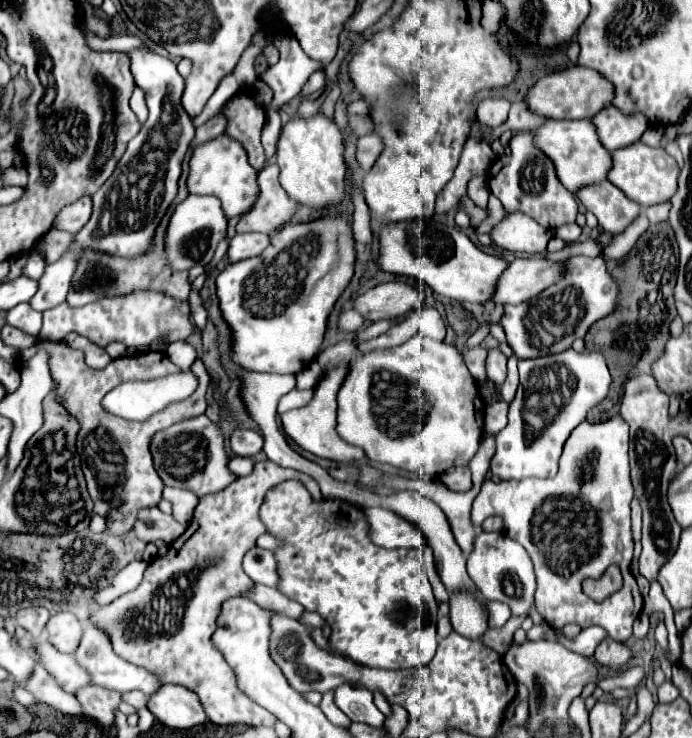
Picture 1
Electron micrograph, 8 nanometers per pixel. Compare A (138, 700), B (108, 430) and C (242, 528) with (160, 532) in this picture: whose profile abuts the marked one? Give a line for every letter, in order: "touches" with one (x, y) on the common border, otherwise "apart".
A: apart
B: touches (139, 512)
C: touches (179, 536)

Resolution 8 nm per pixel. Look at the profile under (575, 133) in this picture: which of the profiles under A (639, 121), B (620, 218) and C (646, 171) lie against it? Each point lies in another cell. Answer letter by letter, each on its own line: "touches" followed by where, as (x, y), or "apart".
A: touches (599, 136)
B: touches (591, 184)
C: touches (611, 166)

